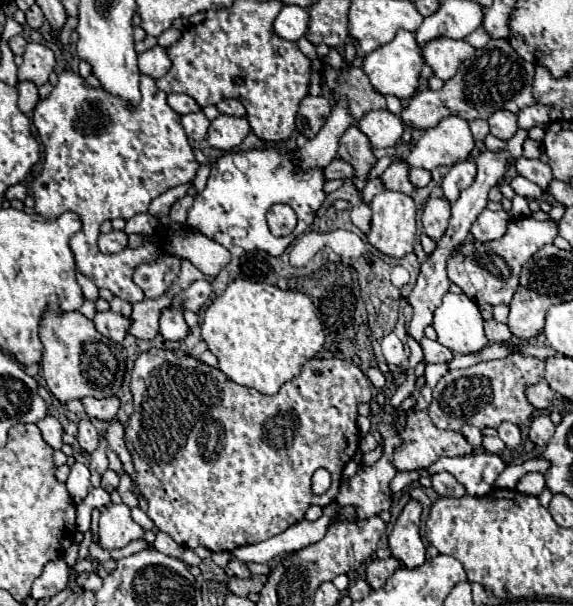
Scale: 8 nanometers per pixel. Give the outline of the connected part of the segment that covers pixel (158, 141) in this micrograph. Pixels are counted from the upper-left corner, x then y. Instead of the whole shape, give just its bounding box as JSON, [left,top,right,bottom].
[33,71,199,303]

